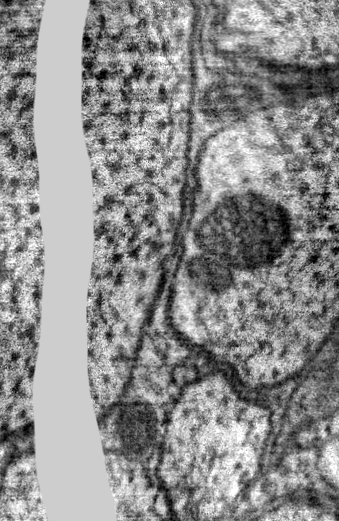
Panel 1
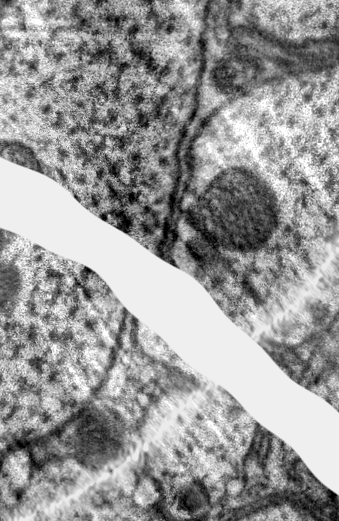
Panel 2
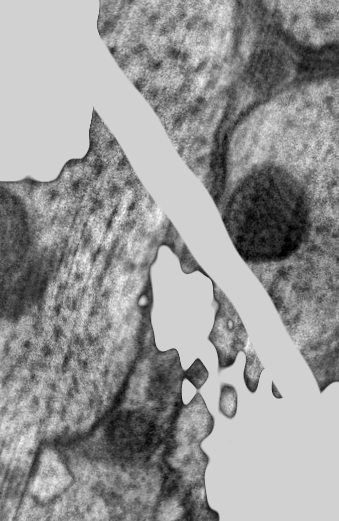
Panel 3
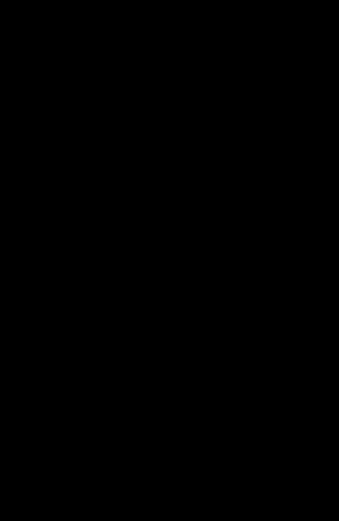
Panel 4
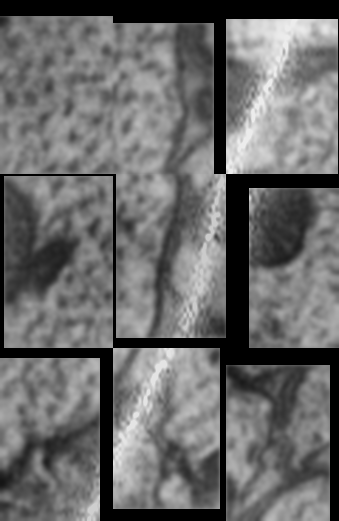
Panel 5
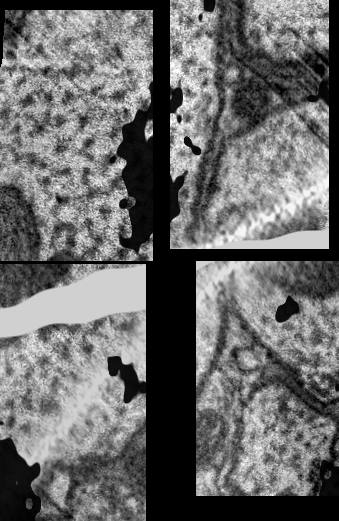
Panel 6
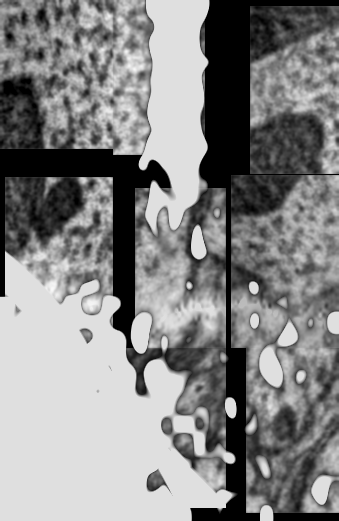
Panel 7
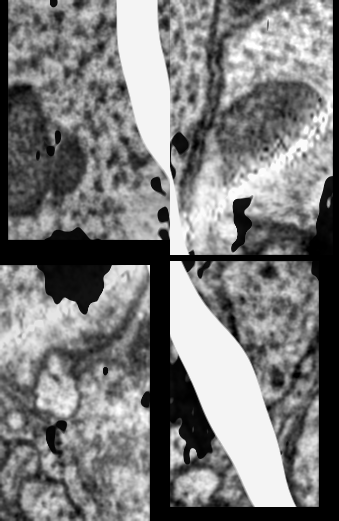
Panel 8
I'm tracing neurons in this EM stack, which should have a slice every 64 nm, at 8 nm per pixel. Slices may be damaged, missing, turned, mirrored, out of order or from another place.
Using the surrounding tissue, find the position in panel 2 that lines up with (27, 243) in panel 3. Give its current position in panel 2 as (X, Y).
(2, 243)

